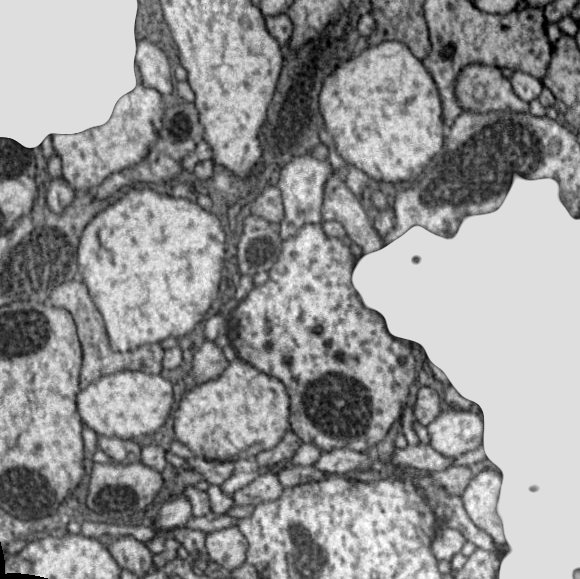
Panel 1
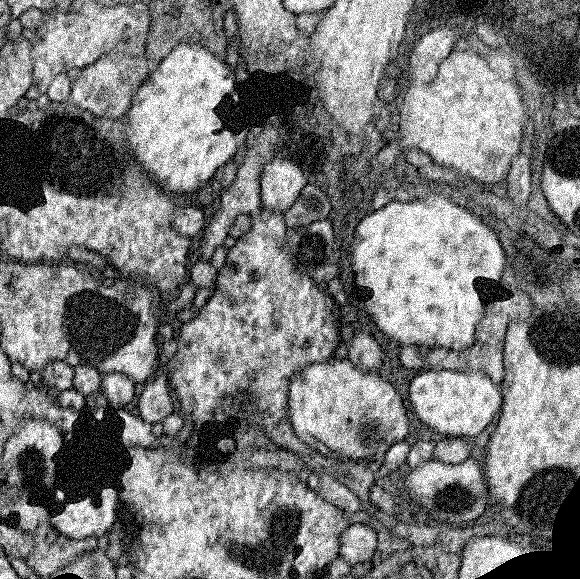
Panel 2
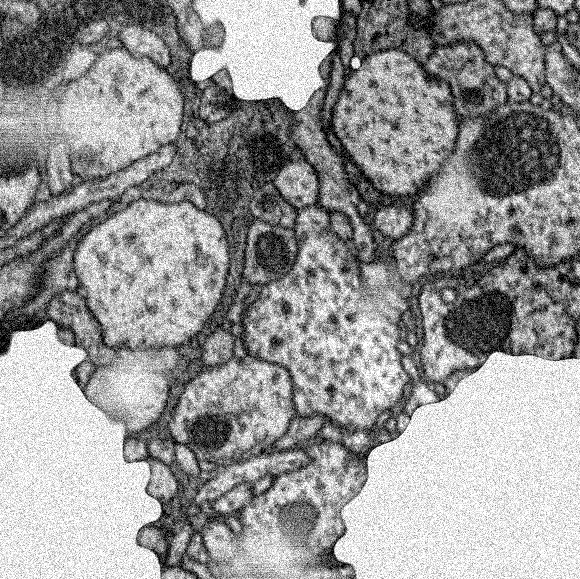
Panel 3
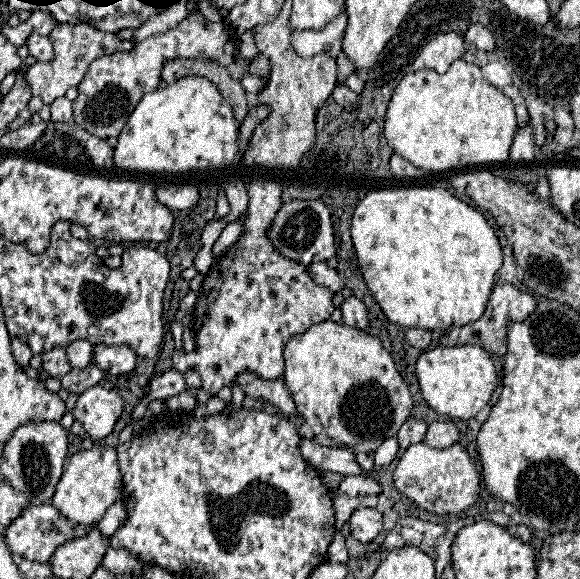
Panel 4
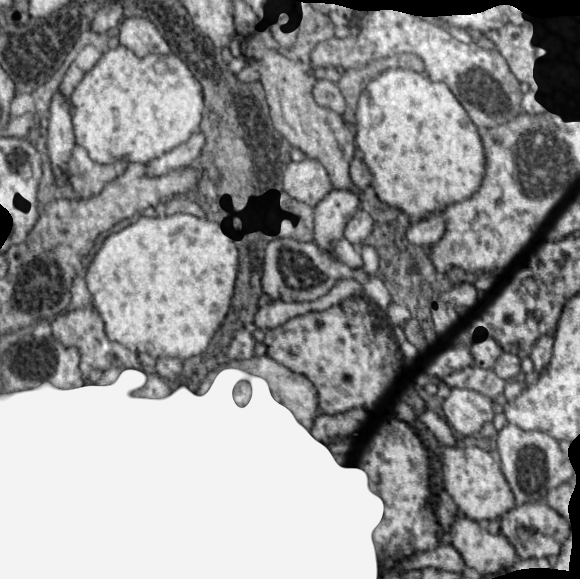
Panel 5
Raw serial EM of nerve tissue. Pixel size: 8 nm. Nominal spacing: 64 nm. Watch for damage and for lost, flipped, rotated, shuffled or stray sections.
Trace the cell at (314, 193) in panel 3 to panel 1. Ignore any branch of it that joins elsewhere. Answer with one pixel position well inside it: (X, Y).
(302, 184)

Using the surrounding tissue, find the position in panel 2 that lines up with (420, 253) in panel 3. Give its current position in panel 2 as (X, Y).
(159, 253)

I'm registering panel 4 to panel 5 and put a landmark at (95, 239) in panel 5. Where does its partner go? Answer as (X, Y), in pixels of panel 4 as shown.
(490, 219)

